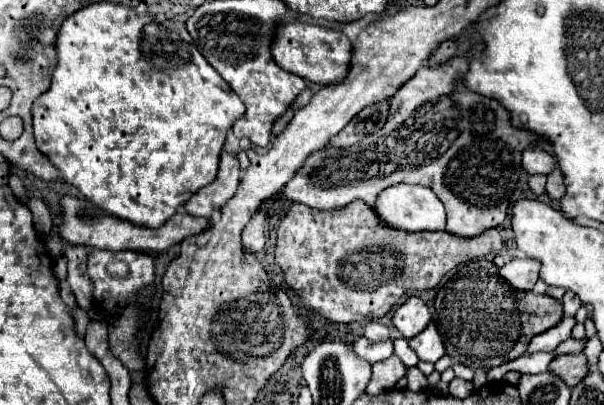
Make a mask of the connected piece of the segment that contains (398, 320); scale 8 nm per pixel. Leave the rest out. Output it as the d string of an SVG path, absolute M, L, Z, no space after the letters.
M408 297L392 315L396 329L406 337L412 339L426 329L430 323L430 311L420 297Z

